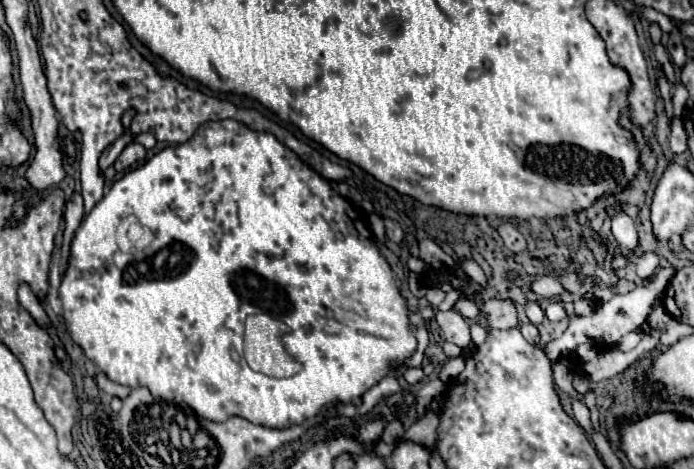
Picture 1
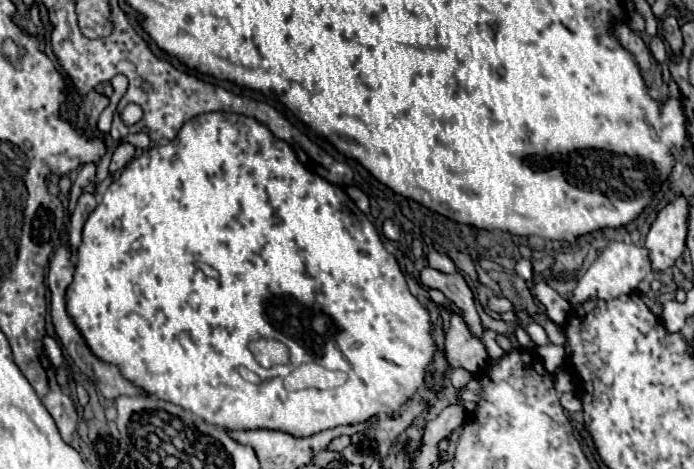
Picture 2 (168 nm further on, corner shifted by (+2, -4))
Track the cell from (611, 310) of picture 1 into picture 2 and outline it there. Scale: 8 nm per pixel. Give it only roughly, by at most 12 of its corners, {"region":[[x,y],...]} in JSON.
{"region":[[548,342],[538,346],[540,362],[550,374],[564,368],[564,346]]}

